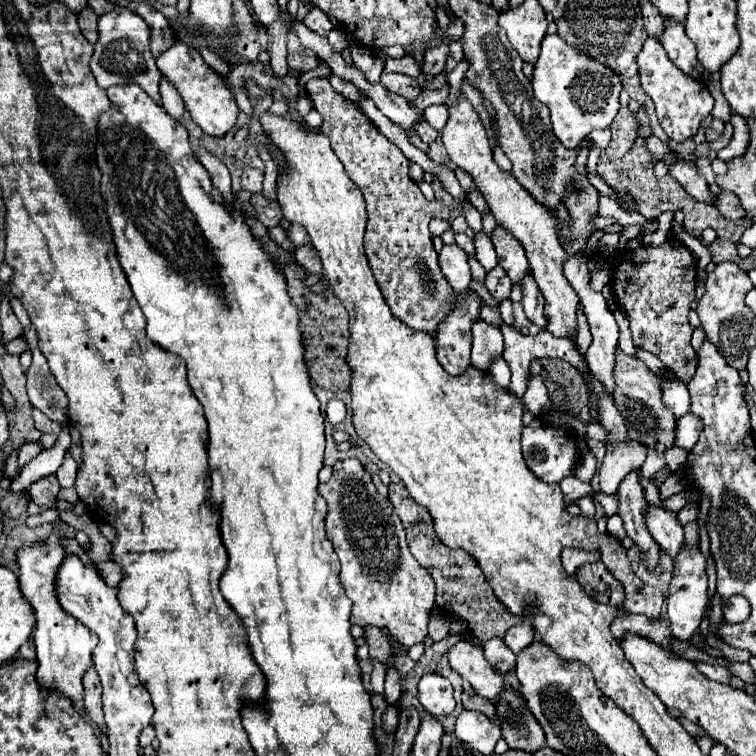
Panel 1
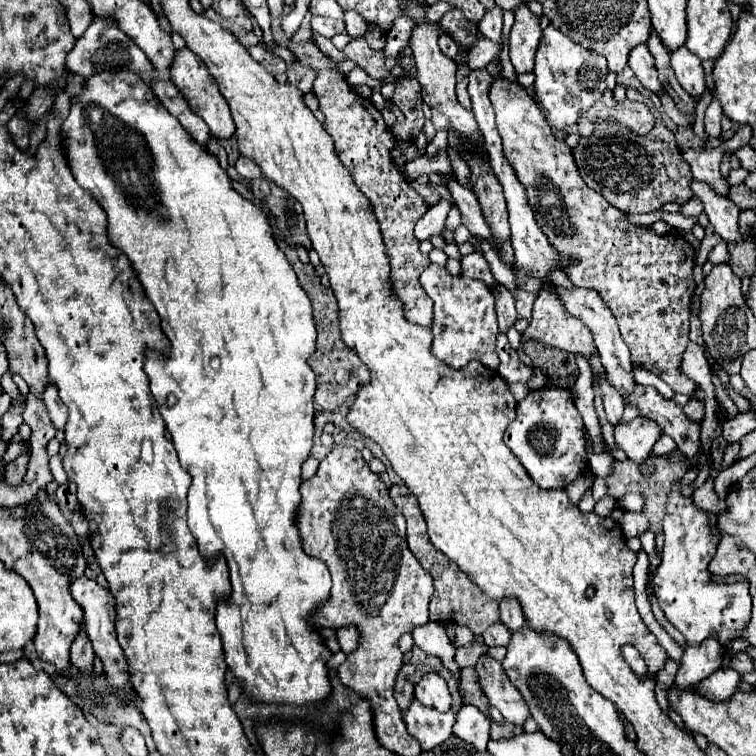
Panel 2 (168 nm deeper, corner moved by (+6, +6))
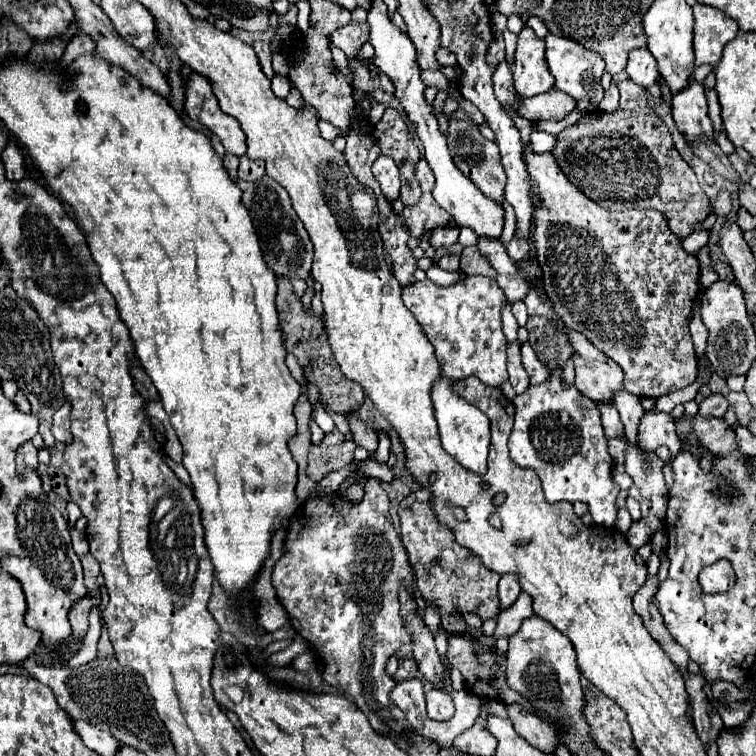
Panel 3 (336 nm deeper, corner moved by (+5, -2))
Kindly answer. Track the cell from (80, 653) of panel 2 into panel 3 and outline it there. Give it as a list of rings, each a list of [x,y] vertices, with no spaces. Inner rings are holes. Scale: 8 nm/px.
[[[83,596],[79,598],[71,610],[69,610],[69,622],[71,622],[71,628],[73,628],[73,636],[75,638],[83,638],[85,632],[89,630],[89,610],[93,606],[93,600],[91,596]]]

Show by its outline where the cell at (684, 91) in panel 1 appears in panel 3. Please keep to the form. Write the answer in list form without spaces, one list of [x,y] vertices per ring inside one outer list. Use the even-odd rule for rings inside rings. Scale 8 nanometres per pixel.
[[[647,48],[629,52],[627,74],[635,84],[639,84],[643,88],[649,88],[659,78],[657,68],[655,68],[655,58],[651,56],[651,52],[647,52]]]

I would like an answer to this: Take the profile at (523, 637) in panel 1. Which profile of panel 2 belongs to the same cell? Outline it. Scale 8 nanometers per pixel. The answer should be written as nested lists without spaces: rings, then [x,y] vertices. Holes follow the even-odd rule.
[[[500,604],[500,620],[502,624],[506,624],[510,632],[520,630],[526,622],[522,616],[522,608],[518,608],[518,604]]]

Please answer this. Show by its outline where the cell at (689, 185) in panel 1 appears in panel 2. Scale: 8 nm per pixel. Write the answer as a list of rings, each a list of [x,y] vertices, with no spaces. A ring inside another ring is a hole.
[[[692,180],[690,190],[692,190],[692,198],[702,200],[704,212],[706,212],[710,224],[714,226],[714,230],[722,236],[722,240],[726,240],[726,242],[728,240],[742,240],[738,234],[740,210],[736,208],[736,204],[732,200],[716,194],[712,190],[712,186],[702,180]]]

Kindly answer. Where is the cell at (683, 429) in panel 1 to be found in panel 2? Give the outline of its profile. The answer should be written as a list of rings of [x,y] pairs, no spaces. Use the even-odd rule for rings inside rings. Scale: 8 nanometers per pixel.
[[[690,400],[686,406],[684,406],[684,414],[688,416],[688,420],[692,422],[700,422],[704,418],[704,406],[700,400]]]

